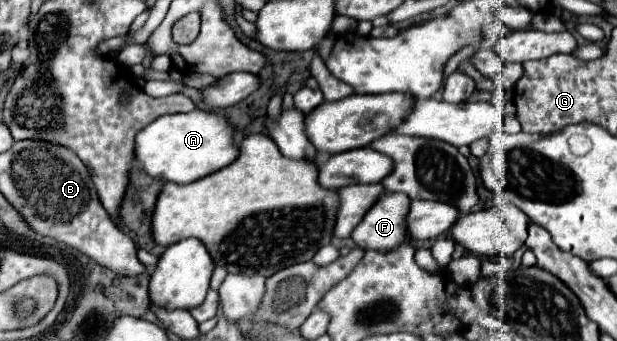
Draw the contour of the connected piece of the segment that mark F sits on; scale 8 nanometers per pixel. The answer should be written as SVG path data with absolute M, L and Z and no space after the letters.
M385 193L351 233L361 249L393 251L407 239L407 213L411 201L403 193Z

